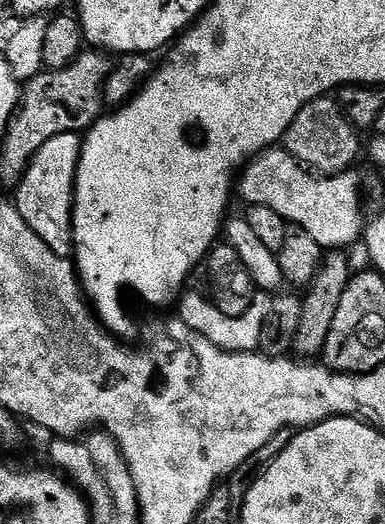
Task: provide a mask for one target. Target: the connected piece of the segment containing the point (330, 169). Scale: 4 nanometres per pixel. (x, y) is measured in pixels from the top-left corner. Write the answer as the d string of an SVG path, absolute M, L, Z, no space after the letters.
M330 95L319 96L310 100L293 118L289 130L282 138L281 144L294 160L306 166L312 173L324 176L338 176L348 171L351 163L359 156L359 136L354 124L343 113L343 106L338 99Z

